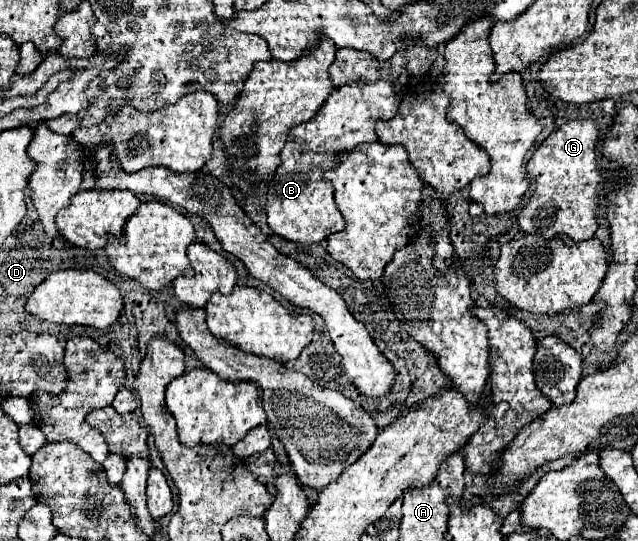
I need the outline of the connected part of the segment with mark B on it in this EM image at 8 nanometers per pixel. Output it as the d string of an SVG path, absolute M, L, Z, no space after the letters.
M393 82L345 84L331 92L315 118L289 130L287 144L281 150L281 166L269 180L265 206L269 228L275 234L291 242L311 244L345 228L345 220L335 206L333 184L325 180L323 174L329 168L335 168L337 156L357 148L359 144L371 144L377 140L375 122L391 120L397 114L403 92L405 88Z

